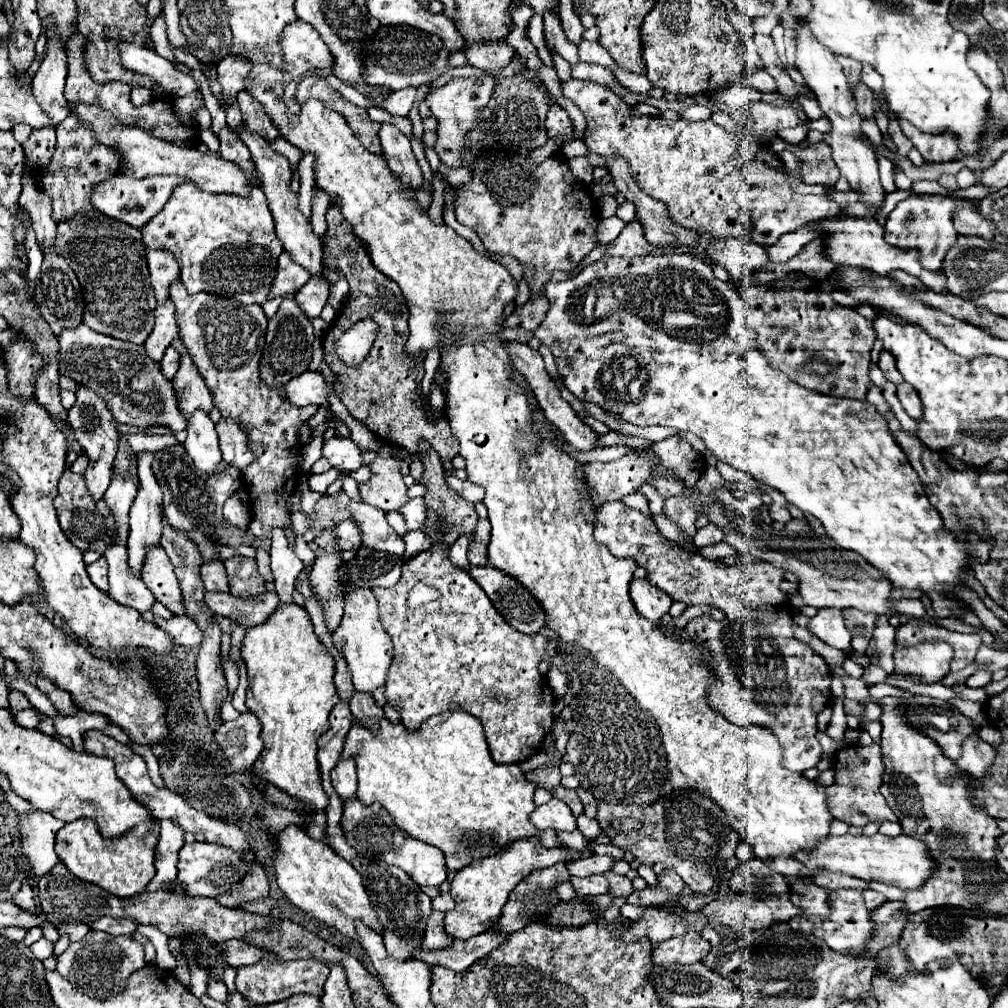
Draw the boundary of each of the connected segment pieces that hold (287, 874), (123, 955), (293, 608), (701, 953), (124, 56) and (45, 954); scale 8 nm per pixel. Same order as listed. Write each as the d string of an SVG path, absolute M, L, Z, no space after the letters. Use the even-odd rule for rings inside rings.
M286 827L278 835L278 849L274 851L274 869L278 887L284 895L306 915L322 921L328 927L334 927L344 937L360 943L356 933L356 921L362 921L372 931L384 935L384 927L378 921L378 913L372 907L372 901L362 885L360 873L344 859L340 859L328 845L312 841L300 827Z
M88 931L82 941L70 943L70 947L58 957L56 971L66 977L80 993L94 999L110 999L124 991L128 977L142 969L144 951L130 935L110 935L104 931Z
M296 603L278 605L264 625L246 631L242 659L248 669L246 707L262 725L264 749L252 767L256 781L274 785L296 799L306 811L324 811L328 795L322 789L316 749L320 735L328 729L328 715L338 703L334 687L334 657L314 635L304 607Z
M688 931L680 937L672 937L668 941L660 941L652 945L652 963L654 965L672 965L682 963L690 965L702 961L710 951L710 943L700 937L696 931Z
M118 37L118 41L120 41L118 49L120 49L122 65L134 73L150 75L168 95L182 97L198 89L192 77L176 71L168 59L160 57L152 49L126 41L124 37Z
M42 937L30 946L30 949L39 961L44 961L53 954L53 943Z

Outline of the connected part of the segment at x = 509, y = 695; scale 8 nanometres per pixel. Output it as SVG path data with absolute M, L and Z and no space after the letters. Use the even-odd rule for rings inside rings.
M436 543L426 551L416 553L402 565L402 577L394 587L374 587L378 599L380 623L392 637L394 659L386 681L386 701L400 711L402 725L408 731L418 731L420 725L438 713L458 705L480 719L490 755L496 763L522 763L538 753L544 737L552 731L554 703L550 685L538 671L538 663L546 655L546 635L522 635L512 629L488 601L486 593L476 585L466 569L452 565L448 559L450 547Z

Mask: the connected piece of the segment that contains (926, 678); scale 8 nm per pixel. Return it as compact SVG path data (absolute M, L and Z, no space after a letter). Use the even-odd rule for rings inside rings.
M924 641L908 649L900 649L898 645L894 651L894 663L900 673L920 675L924 683L936 683L950 671L948 665L952 653L952 647L944 641Z

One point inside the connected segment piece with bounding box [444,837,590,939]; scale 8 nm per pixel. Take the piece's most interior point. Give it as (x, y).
(481, 889)

